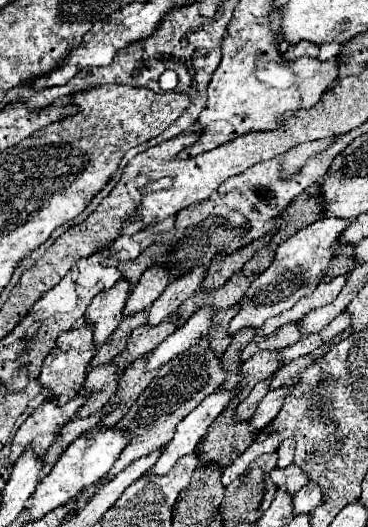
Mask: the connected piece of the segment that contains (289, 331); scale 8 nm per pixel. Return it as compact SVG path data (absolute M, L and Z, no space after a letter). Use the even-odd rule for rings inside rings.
M290 323L290 325L284 325L280 329L276 329L270 337L256 337L252 339L242 355L240 355L240 361L248 361L250 357L254 357L258 351L280 351L284 347L290 347L294 343L298 343L298 339L302 339L302 333L298 333L298 323Z

